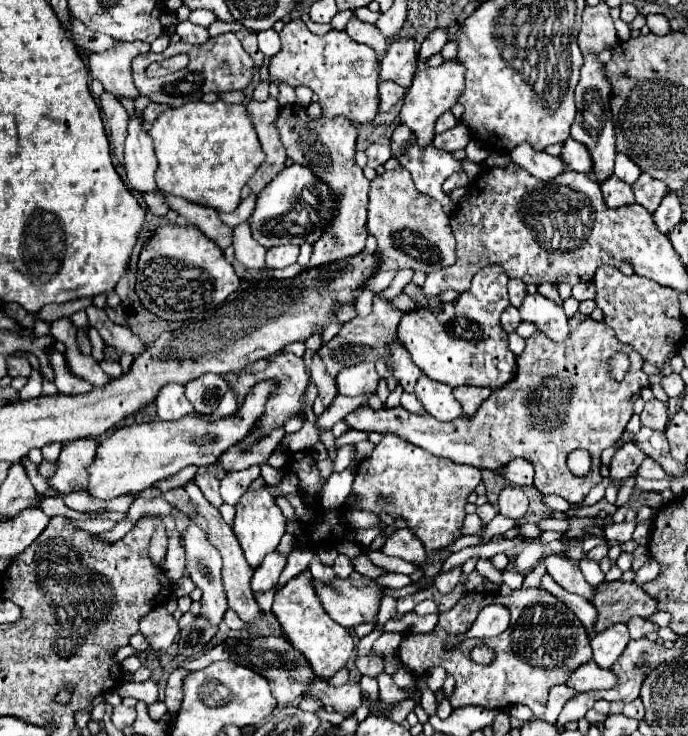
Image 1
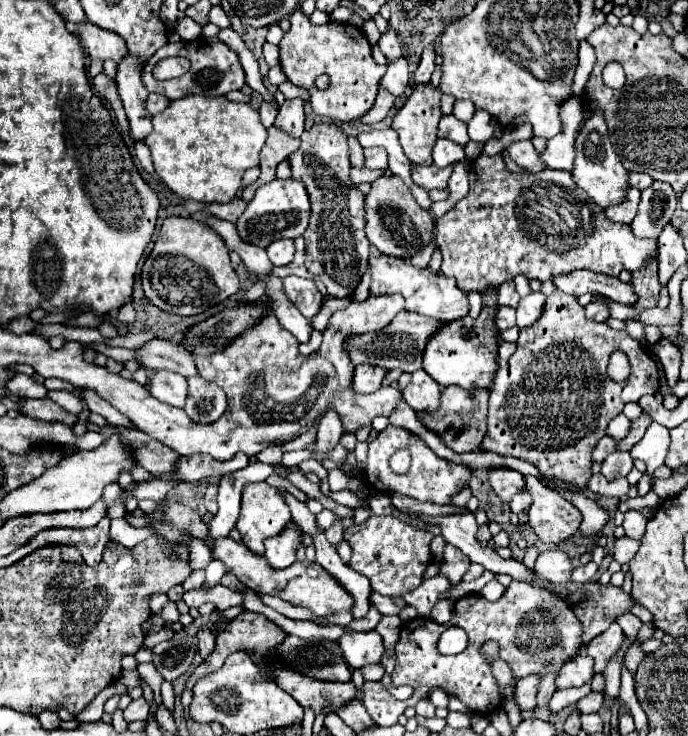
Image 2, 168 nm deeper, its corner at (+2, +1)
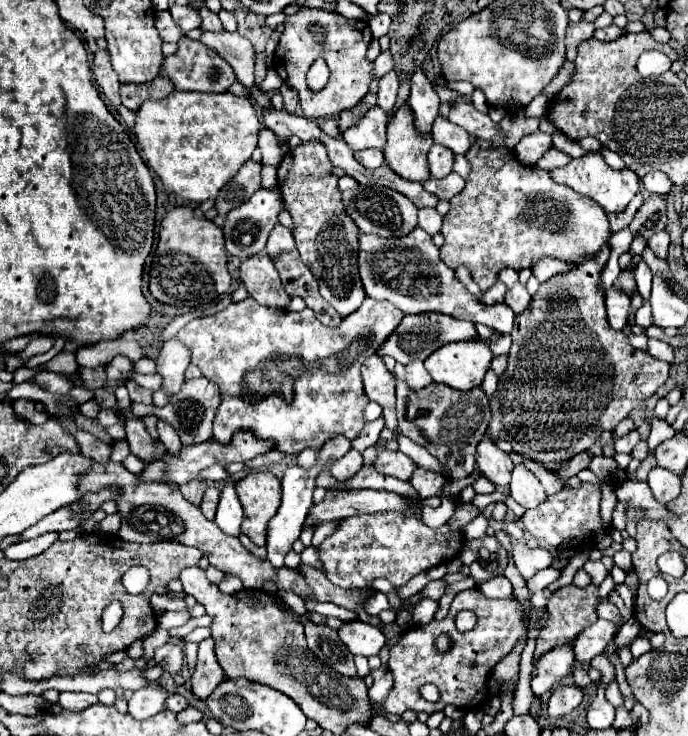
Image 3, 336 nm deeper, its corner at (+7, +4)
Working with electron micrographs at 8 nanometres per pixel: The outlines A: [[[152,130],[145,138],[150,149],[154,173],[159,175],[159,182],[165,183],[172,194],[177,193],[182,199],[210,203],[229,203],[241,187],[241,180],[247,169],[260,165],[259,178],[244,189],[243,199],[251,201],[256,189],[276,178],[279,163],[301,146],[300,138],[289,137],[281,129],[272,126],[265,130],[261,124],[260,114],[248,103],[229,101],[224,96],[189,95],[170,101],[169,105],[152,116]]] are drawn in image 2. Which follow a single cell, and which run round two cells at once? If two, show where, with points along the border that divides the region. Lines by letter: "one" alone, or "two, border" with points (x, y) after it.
A: two, border (266, 130), (265, 141), (259, 154), (260, 164)

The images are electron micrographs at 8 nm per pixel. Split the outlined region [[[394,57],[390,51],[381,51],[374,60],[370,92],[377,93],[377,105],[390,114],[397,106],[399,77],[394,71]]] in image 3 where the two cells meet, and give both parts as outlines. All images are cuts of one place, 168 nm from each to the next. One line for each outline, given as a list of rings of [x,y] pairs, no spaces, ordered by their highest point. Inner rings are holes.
[[[381,51],[379,56],[374,60],[374,70],[372,73],[372,79],[370,84],[370,92],[378,92],[378,81],[381,76],[385,76],[387,72],[391,72],[394,69],[394,57],[390,51]]]
[[[393,70],[381,76],[378,81],[377,105],[390,114],[397,106],[397,94],[399,92],[399,77]]]

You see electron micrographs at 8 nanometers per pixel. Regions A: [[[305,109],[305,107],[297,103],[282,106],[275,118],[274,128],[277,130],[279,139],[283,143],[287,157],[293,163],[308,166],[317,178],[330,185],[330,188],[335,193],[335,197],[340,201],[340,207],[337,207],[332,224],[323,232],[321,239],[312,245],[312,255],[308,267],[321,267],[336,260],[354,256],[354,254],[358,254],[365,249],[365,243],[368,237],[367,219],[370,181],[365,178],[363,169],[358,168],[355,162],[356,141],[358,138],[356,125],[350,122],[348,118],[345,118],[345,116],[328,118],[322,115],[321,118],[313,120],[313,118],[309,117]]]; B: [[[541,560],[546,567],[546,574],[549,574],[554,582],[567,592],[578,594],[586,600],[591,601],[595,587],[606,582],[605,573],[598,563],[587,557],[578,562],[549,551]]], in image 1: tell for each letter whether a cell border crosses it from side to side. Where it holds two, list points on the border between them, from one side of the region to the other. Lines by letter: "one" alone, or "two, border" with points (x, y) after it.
A: one
B: two, border (578, 562), (577, 565), (582, 574), (594, 587)

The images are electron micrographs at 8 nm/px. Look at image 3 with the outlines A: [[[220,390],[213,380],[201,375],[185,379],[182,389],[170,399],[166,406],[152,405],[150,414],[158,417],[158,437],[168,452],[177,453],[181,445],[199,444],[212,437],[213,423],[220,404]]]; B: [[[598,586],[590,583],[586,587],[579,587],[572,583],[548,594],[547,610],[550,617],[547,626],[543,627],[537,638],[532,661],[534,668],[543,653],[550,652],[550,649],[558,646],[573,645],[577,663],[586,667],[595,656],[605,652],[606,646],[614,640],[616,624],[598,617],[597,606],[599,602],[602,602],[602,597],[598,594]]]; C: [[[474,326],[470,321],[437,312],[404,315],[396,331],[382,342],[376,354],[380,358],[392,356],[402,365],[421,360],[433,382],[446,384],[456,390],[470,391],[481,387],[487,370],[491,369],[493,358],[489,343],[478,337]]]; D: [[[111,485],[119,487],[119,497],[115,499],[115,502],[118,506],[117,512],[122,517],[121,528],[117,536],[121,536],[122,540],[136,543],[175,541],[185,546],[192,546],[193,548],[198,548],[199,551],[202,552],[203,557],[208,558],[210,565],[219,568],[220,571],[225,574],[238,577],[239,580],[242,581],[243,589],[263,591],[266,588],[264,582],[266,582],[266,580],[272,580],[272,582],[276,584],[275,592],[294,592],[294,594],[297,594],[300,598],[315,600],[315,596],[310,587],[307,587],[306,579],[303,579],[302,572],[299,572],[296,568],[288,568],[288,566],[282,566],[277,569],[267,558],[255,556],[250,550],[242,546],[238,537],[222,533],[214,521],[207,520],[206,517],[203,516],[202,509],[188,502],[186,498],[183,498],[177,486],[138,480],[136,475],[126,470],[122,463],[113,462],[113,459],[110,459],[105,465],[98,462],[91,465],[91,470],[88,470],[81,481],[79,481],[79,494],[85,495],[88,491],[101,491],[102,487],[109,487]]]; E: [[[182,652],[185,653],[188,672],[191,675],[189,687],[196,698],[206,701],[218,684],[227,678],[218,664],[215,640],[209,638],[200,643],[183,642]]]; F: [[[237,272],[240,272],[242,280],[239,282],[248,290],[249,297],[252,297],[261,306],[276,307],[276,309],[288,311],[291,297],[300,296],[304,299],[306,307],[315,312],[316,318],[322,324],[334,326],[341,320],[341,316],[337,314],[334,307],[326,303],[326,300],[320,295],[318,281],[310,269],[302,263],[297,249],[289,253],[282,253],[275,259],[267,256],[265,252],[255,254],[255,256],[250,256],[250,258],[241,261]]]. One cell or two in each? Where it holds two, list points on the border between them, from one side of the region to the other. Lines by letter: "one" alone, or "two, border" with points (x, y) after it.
A: two, border (159, 419), (163, 418), (177, 433), (181, 444)
B: two, border (599, 618), (586, 627), (573, 640), (573, 644)
C: two, border (477, 338), (444, 343), (437, 347), (423, 361)
D: one
E: two, border (197, 643), (196, 661), (193, 672), (190, 674)
F: two, border (273, 259), (272, 261), (279, 275), (281, 286), (290, 297)

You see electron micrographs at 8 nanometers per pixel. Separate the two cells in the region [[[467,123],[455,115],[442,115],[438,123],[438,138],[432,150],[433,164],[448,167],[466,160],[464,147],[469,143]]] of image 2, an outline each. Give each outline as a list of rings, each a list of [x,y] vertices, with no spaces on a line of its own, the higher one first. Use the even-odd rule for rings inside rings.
[[[442,115],[438,123],[438,138],[449,139],[460,147],[466,147],[470,137],[467,123],[455,118],[455,115]]]
[[[437,138],[432,150],[433,164],[438,168],[444,168],[464,161],[466,157],[463,150],[460,145],[449,139]]]

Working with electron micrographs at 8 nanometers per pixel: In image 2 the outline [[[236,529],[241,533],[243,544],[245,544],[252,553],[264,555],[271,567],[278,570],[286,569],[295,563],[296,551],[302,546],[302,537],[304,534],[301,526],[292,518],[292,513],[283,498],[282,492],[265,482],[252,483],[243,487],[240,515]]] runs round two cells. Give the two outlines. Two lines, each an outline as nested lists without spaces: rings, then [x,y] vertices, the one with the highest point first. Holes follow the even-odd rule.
[[[265,482],[252,483],[243,487],[240,515],[236,529],[241,533],[243,544],[252,553],[264,555],[265,539],[269,538],[269,536],[277,535],[291,519],[292,513],[279,489]]]
[[[294,518],[277,535],[265,539],[264,557],[274,569],[286,569],[295,563],[304,531]]]

